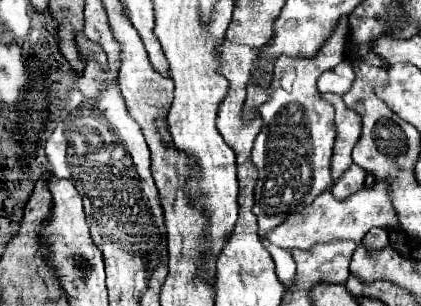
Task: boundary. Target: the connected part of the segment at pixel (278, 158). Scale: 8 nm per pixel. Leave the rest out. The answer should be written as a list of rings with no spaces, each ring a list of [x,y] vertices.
[[[347,18],[339,20],[329,42],[321,48],[315,60],[291,60],[281,58],[275,64],[273,72],[273,98],[269,98],[261,108],[263,128],[255,138],[251,160],[259,172],[255,184],[255,206],[253,212],[259,220],[259,238],[275,262],[275,270],[283,286],[289,290],[295,280],[295,260],[291,250],[277,248],[269,244],[265,234],[277,228],[289,214],[299,212],[303,206],[309,206],[321,192],[333,186],[331,178],[331,154],[335,142],[333,126],[333,106],[327,104],[317,92],[317,78],[337,66],[343,60],[343,46],[349,32]]]

